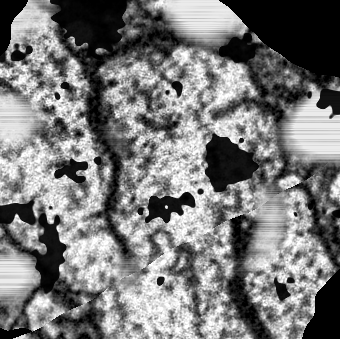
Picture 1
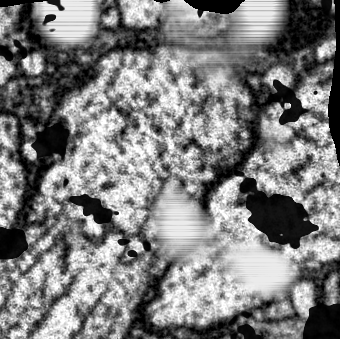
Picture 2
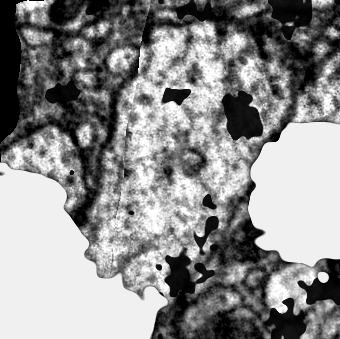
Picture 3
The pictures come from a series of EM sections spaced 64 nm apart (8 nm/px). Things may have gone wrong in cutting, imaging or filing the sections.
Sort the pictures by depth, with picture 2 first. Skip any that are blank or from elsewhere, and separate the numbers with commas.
2, 1, 3

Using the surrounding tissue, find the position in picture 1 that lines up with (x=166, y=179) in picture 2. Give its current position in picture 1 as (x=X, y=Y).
(x=155, y=166)

